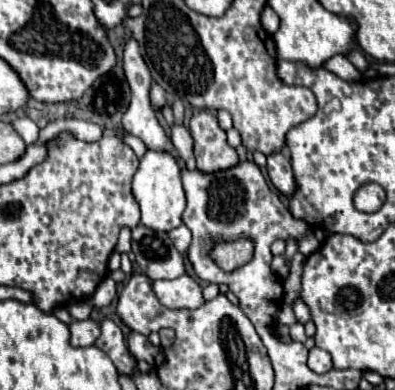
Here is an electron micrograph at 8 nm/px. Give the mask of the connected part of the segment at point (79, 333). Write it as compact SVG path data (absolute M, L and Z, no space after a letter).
M85 319L85 321L71 321L69 331L71 331L71 345L89 347L99 337L101 327L99 327L99 321Z

